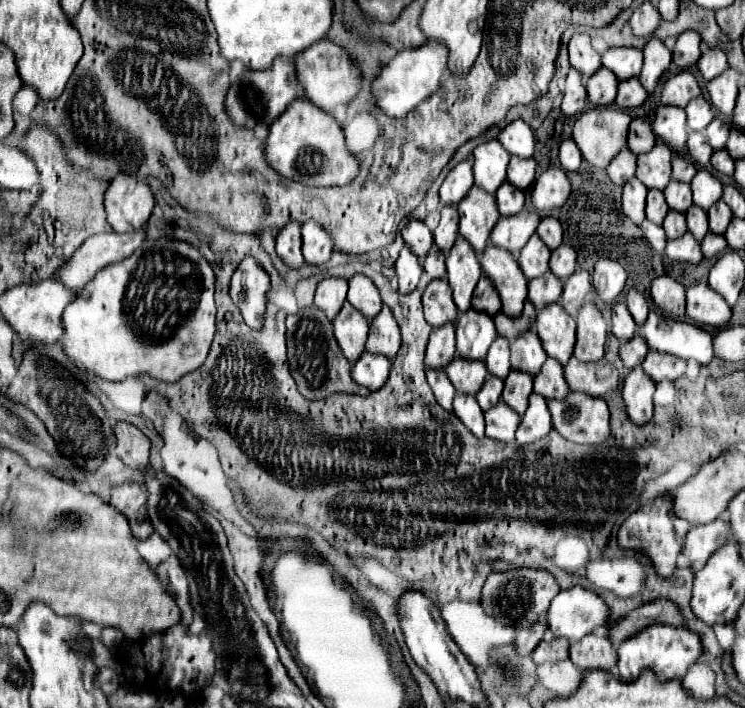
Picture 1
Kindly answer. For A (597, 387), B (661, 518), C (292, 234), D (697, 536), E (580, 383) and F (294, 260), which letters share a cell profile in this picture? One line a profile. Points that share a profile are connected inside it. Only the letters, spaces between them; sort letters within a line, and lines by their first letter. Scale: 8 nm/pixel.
A E
B
C F
D

